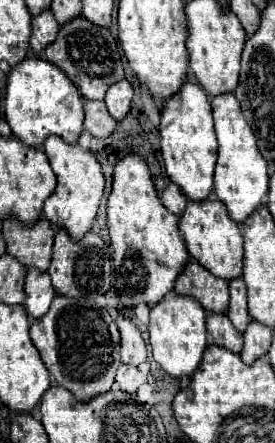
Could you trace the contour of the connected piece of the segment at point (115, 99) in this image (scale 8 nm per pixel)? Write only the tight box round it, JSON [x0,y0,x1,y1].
[104,79,134,121]

